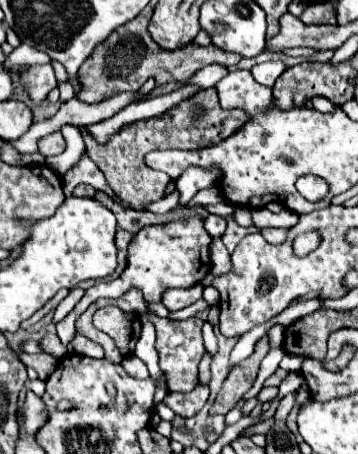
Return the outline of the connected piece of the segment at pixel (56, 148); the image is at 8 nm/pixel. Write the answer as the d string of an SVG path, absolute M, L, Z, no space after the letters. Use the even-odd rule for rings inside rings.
M53 132L49 136L43 136L37 142L37 146L39 146L39 152L43 156L55 156L55 154L61 154L65 150L65 140L63 140L61 132Z

